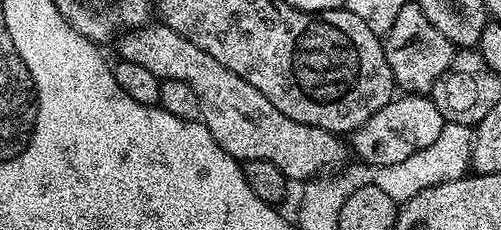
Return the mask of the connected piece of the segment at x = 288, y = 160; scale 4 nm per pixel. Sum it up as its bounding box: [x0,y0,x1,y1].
[119,26,346,181]

